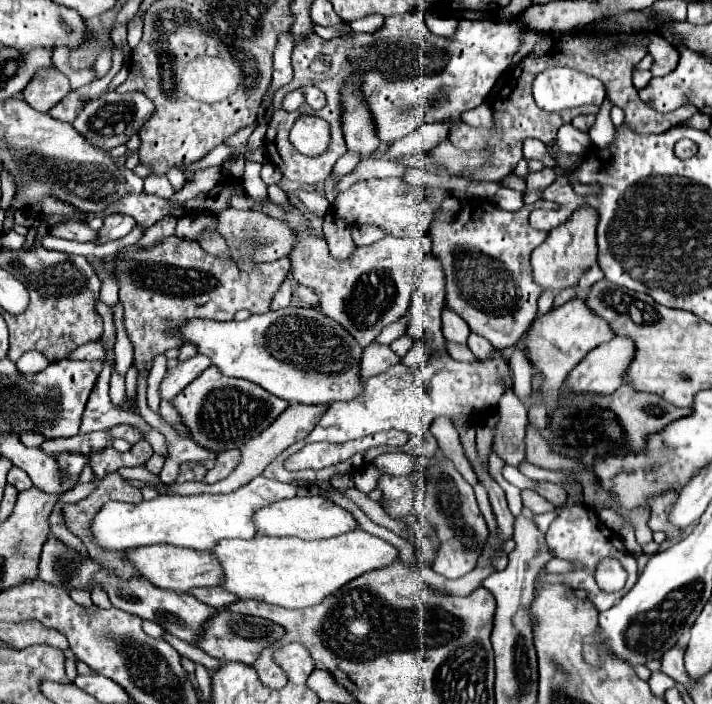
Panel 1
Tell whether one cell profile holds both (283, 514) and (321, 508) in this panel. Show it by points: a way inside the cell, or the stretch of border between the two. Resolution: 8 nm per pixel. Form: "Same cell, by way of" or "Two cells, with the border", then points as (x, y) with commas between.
Same cell, by way of (302, 514)

